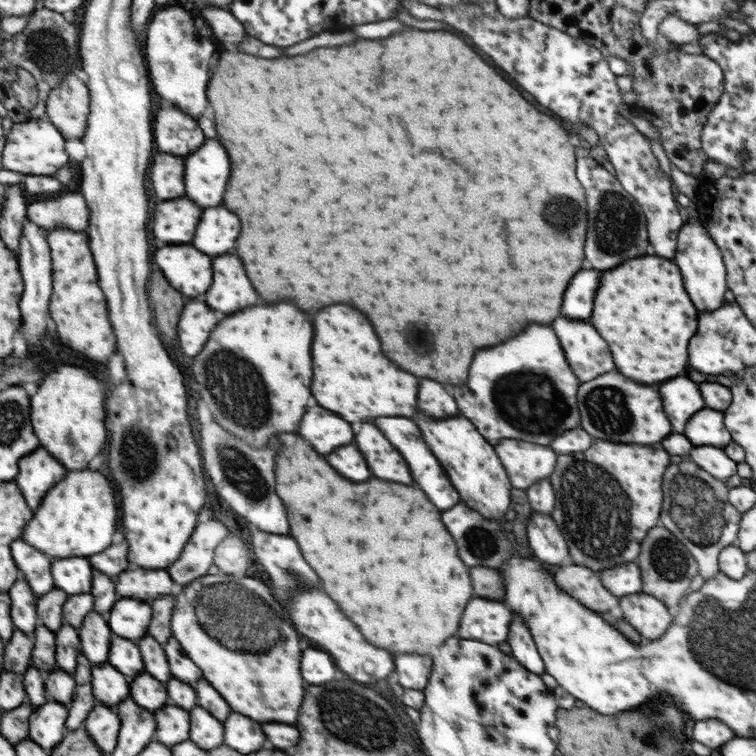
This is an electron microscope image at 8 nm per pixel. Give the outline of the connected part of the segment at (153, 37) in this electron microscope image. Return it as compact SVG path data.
M180 6L155 13L147 42L147 59L153 72L155 87L158 92L176 102L178 108L190 112L194 118L202 118L210 106L208 86L210 86L210 58L214 56L214 44L210 37L198 34L194 16L190 8L184 10Z

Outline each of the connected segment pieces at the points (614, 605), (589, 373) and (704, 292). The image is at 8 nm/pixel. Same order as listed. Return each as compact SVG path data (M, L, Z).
M565 563L554 571L554 577L565 592L576 597L586 608L594 612L618 612L619 598L600 584L601 576L592 570Z
M558 318L552 326L558 332L565 356L580 382L590 382L600 374L614 370L610 348L592 324Z
M690 219L686 224L686 232L682 232L682 240L678 240L678 264L682 264L682 272L686 272L686 288L690 288L690 296L694 296L694 304L698 304L700 312L716 311L722 307L726 286L726 268L722 254L714 243L709 232L699 219Z

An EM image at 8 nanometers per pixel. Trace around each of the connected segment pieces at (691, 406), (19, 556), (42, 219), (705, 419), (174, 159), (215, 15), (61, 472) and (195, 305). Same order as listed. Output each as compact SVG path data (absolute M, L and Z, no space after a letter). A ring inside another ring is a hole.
M674 378L664 382L660 388L662 400L666 400L666 412L670 412L670 420L674 420L674 432L684 434L688 418L704 408L698 384L690 378Z
M24 538L18 539L18 544L14 544L13 552L14 558L18 560L18 566L21 568L22 577L28 579L38 596L48 595L57 588L53 571L54 558Z
M65 192L57 199L36 201L30 206L30 218L49 231L70 228L88 232L92 209L83 192Z
M704 408L690 420L690 428L686 428L686 436L694 446L725 447L733 442L732 433L725 425L725 416L718 410Z
M162 152L152 168L154 190L162 200L186 196L186 157Z
M208 7L204 10L204 16L208 20L208 26L212 28L213 35L222 42L238 44L246 34L245 25L236 20L228 8L222 10L222 8Z
M40 448L26 460L22 460L22 474L17 476L16 482L20 484L30 506L37 512L45 502L48 492L68 476L68 468L52 456L46 448Z
M190 302L181 318L180 348L184 348L188 356L200 356L208 346L210 333L216 324L216 312L210 310L206 302Z

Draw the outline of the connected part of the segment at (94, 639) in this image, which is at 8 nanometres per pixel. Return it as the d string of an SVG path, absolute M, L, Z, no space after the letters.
M94 609L87 616L84 626L79 631L84 643L84 654L95 665L108 663L113 648L113 638L116 635L110 626L110 621Z

